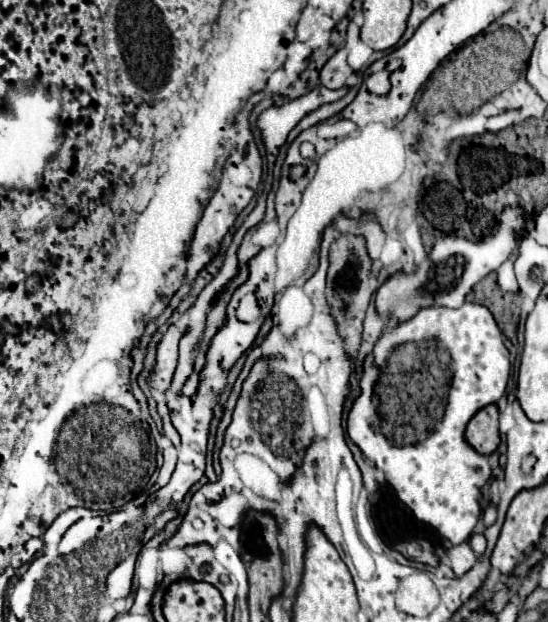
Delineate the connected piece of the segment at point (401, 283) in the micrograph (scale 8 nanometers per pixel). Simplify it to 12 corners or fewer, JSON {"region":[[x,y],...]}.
{"region":[[507,207],[495,235],[445,235],[413,275],[377,291],[395,321],[421,307],[461,307],[517,247],[523,211]]}

